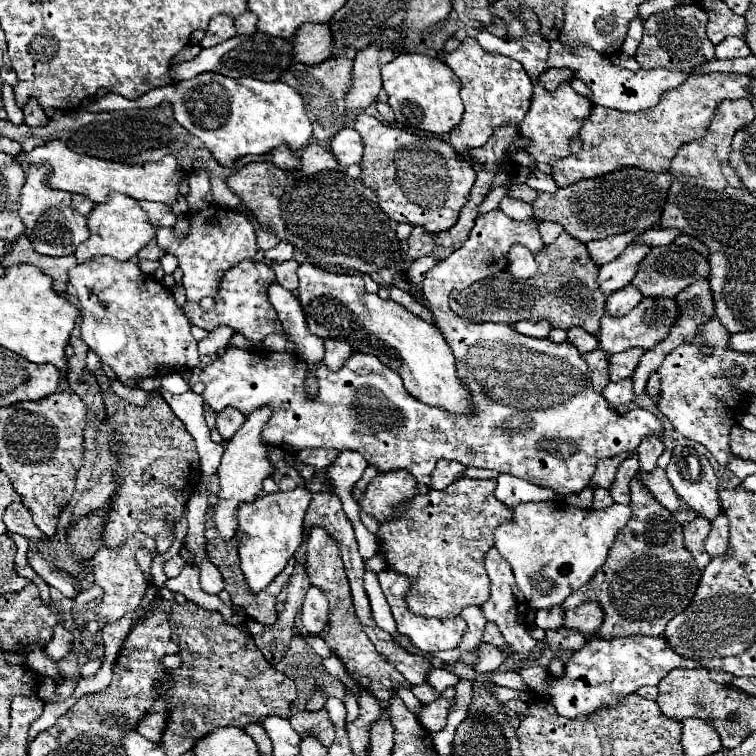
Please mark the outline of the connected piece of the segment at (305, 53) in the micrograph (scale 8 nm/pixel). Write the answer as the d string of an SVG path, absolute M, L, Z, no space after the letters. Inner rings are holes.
M304 24L294 36L296 62L312 66L316 62L324 62L324 58L328 60L334 50L332 42L334 34L330 24Z

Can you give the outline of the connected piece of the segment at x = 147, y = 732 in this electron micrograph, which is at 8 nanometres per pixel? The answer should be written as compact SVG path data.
M168 710L158 712L158 714L148 714L146 718L140 720L140 724L138 724L136 730L138 730L144 738L148 738L150 742L160 744L162 734L164 734L164 730L166 730L166 722L168 722Z

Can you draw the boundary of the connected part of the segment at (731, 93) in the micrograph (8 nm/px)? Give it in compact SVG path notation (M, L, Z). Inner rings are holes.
M702 74L690 76L688 82L660 100L658 106L652 110L642 112L618 112L604 106L594 106L592 114L580 128L580 138L584 146L578 154L566 156L552 166L552 178L560 188L572 186L586 178L600 178L608 172L622 170L626 166L652 170L652 172L666 172L670 168L670 160L678 152L678 148L686 142L700 138L706 128L710 126L712 114L724 98L738 100L750 98L750 76L746 74Z

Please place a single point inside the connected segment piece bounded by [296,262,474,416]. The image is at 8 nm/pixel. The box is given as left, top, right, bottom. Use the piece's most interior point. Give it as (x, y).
(336, 305)

